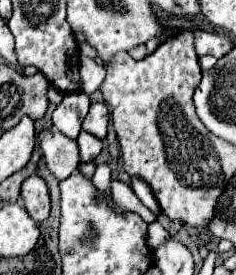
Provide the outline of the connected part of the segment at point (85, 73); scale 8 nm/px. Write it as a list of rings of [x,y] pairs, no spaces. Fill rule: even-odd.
[[[80,57],[79,71],[82,79],[81,90],[96,90],[96,79],[105,79],[106,69],[89,57]]]

